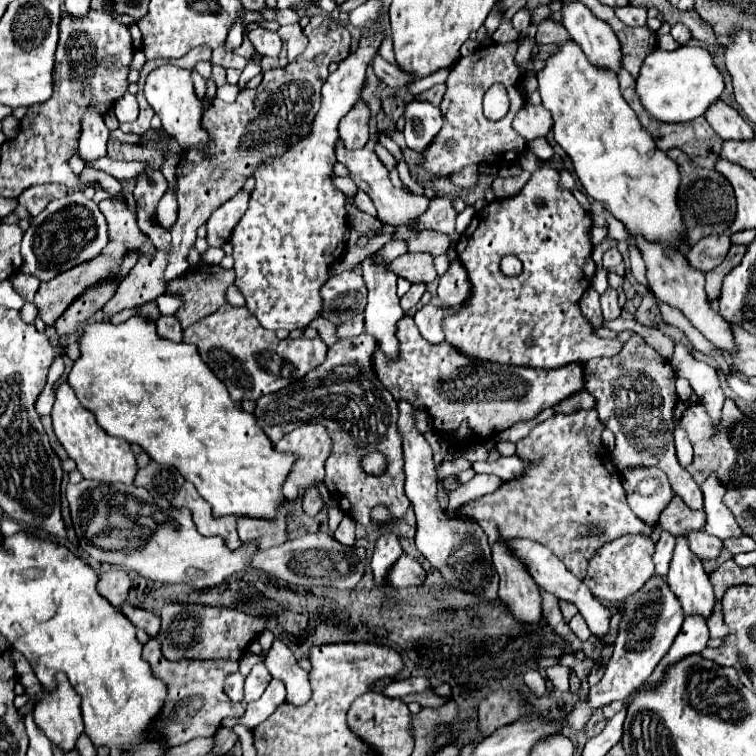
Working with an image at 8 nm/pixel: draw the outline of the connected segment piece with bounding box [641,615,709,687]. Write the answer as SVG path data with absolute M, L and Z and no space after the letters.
M685 617L683 627L673 643L673 647L667 651L667 655L663 657L663 661L655 667L651 679L645 681L645 685L641 687L655 687L655 683L659 683L659 679L663 681L665 677L665 669L677 665L681 659L693 655L693 653L701 653L707 647L709 641L709 629L707 629L707 621L701 617Z

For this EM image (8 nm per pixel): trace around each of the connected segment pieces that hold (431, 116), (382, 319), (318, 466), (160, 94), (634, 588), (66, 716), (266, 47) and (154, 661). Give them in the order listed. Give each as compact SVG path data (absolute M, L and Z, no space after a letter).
M411 101L405 109L405 119L403 133L407 147L417 153L423 153L443 127L439 109L425 101Z
M377 255L365 259L361 263L361 269L363 269L363 279L365 279L365 285L369 289L369 303L365 307L365 331L373 333L379 347L393 359L397 357L397 337L395 337L395 325L397 321L405 315L405 311L401 309L399 305L399 297L395 293L395 283L397 283L397 275L393 271L389 271L387 263L379 261Z
M309 423L283 435L275 445L277 451L291 451L299 455L289 479L285 481L283 493L289 501L295 501L305 489L325 483L325 461L331 455L331 437L319 423Z
M163 65L155 69L145 83L145 97L149 105L155 109L155 113L163 121L163 129L167 131L169 137L177 139L181 149L199 149L207 151L207 145L211 141L209 133L201 125L201 113L203 113L203 101L195 95L193 91L193 81L191 81L191 71L173 67L173 65Z
M623 535L619 539L613 539L605 543L589 559L589 571L585 577L585 585L593 591L593 595L597 595L597 599L603 599L605 603L619 603L627 599L629 595L637 593L653 577L653 571L655 571L653 553L655 553L655 543L651 537Z
M61 679L57 691L49 695L47 691L37 701L33 711L37 727L49 737L49 741L59 747L63 753L75 749L77 739L83 735L83 719L81 719L81 699Z
M263 27L249 31L247 39L253 43L255 51L263 57L277 57L281 47L283 47L281 37L275 31L269 31L269 29L263 29Z
M155 639L143 645L143 659L151 665L153 673L163 679L169 687L169 701L165 703L161 717L155 725L155 731L167 741L167 745L181 745L187 743L199 735L209 737L215 735L215 731L221 727L221 721L225 717L239 717L243 715L243 705L233 703L225 691L223 681L229 673L235 673L239 669L239 663L219 659L219 661L181 661L181 663L169 663L161 655L161 647Z

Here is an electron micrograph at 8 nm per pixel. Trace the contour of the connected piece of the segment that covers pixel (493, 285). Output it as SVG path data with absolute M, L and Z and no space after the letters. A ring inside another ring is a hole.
M543 167L543 169L537 169L533 173L533 177L529 179L529 183L521 189L519 195L515 197L505 197L505 199L495 199L491 201L489 205L485 205L481 211L477 211L473 215L473 221L471 225L465 229L465 233L461 235L459 243L457 243L457 257L463 261L467 273L469 273L469 279L471 279L471 285L473 285L473 291L471 291L471 297L467 299L467 303L463 303L463 307L459 311L455 311L453 315L449 315L445 321L443 321L443 331L445 331L445 341L453 343L453 347L457 347L459 351L465 351L467 355L473 355L473 359L485 359L485 361L499 361L499 363L511 363L511 365L521 365L521 367L541 367L541 369L553 369L553 367L561 367L561 365L567 365L567 363L573 363L573 361L585 361L585 359L593 359L593 357L615 357L621 353L623 349L623 343L619 339L601 339L593 333L593 327L589 325L589 321L581 315L581 309L579 309L579 299L581 295L591 287L593 283L593 277L595 277L595 263L591 259L591 251L593 251L593 245L591 245L591 239L589 239L589 231L591 231L591 215L577 203L577 199L571 195L569 189L561 187L559 183L559 171L555 169L549 169L549 167ZM535 199L543 199L545 205L539 207L535 203ZM505 255L515 255L519 257L519 261L523 263L523 273L519 277L507 277L501 273L499 269L499 261L505 257ZM533 337L535 343L531 347L525 345L525 341Z

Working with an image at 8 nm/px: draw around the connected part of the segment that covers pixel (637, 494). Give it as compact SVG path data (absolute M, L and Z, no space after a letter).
M625 467L621 481L633 513L647 525L653 525L673 495L663 471L653 467Z

